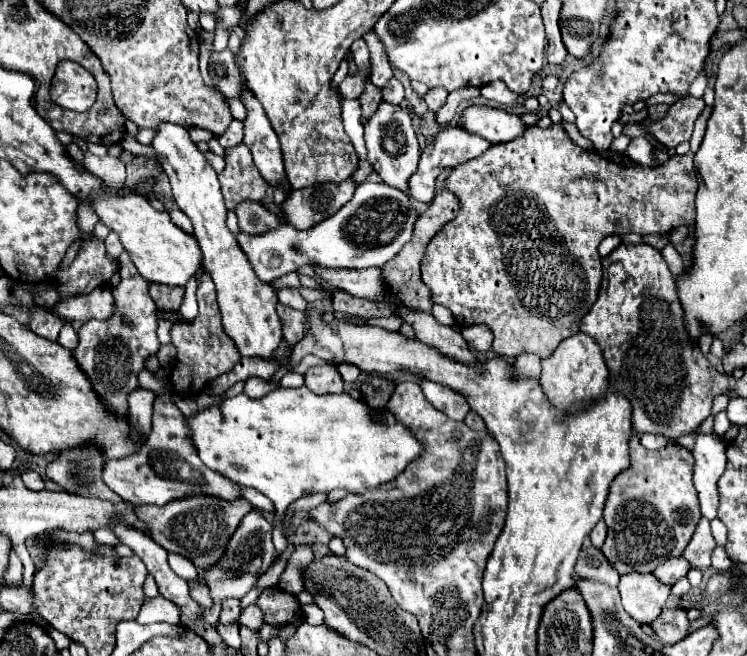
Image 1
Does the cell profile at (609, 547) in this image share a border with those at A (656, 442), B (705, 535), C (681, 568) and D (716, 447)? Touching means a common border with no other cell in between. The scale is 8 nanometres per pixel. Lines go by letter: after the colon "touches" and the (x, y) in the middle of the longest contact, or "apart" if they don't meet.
A: touches (651, 449)
B: touches (691, 536)
C: touches (664, 561)
D: touches (694, 485)

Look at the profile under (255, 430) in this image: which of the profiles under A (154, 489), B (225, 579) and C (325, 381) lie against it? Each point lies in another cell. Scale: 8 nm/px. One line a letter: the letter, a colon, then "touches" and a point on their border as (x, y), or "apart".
A: touches (201, 458)
B: touches (272, 542)
C: touches (321, 394)

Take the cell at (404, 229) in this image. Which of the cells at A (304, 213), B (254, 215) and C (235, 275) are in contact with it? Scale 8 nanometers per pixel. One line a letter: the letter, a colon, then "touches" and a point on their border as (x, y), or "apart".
A: touches (326, 217)
B: touches (260, 233)
C: touches (250, 263)

